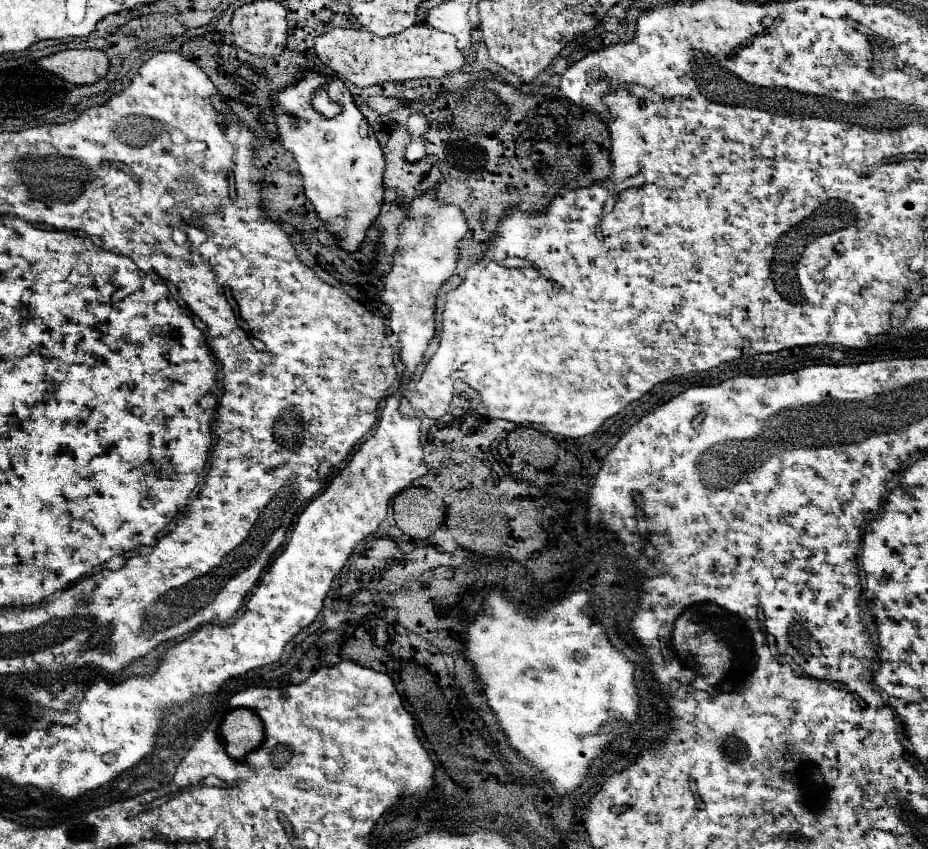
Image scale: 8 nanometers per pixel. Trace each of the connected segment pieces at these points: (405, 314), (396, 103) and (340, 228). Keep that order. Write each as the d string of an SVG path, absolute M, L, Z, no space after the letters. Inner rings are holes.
M423 192L413 200L409 218L401 224L399 232L399 250L393 256L393 268L385 278L381 300L391 306L389 326L403 344L403 382L407 382L421 364L423 352L435 334L435 296L443 282L453 276L457 262L457 242L465 236L467 222L457 206L439 202L435 192Z
M369 96L369 98L365 100L365 104L367 104L371 110L379 112L381 116L391 114L391 112L395 112L395 110L407 106L405 100L399 100L399 98L387 98L387 96Z
M307 72L299 84L277 92L273 102L281 144L293 152L299 164L305 196L311 200L319 220L323 220L327 230L337 238L337 244L349 254L357 252L383 204L385 156L371 124L353 104L351 94L341 80L317 72ZM321 86L327 86L333 102L339 102L341 106L341 112L331 120L311 106L313 92Z

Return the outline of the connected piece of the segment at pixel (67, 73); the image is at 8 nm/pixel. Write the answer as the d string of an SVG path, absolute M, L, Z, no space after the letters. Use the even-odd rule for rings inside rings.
M63 50L41 58L37 64L71 84L95 84L109 70L109 58L101 50Z

